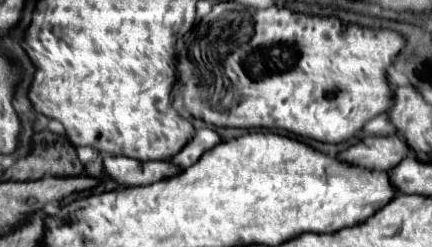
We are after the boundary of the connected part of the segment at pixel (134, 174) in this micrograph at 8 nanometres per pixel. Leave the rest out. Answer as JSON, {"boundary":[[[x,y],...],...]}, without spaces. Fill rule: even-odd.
{"boundary":[[[126,156],[118,158],[106,158],[104,168],[110,178],[124,186],[150,186],[154,182],[160,182],[164,178],[174,178],[182,172],[180,166],[174,166],[170,162],[146,161],[138,162]]]}

